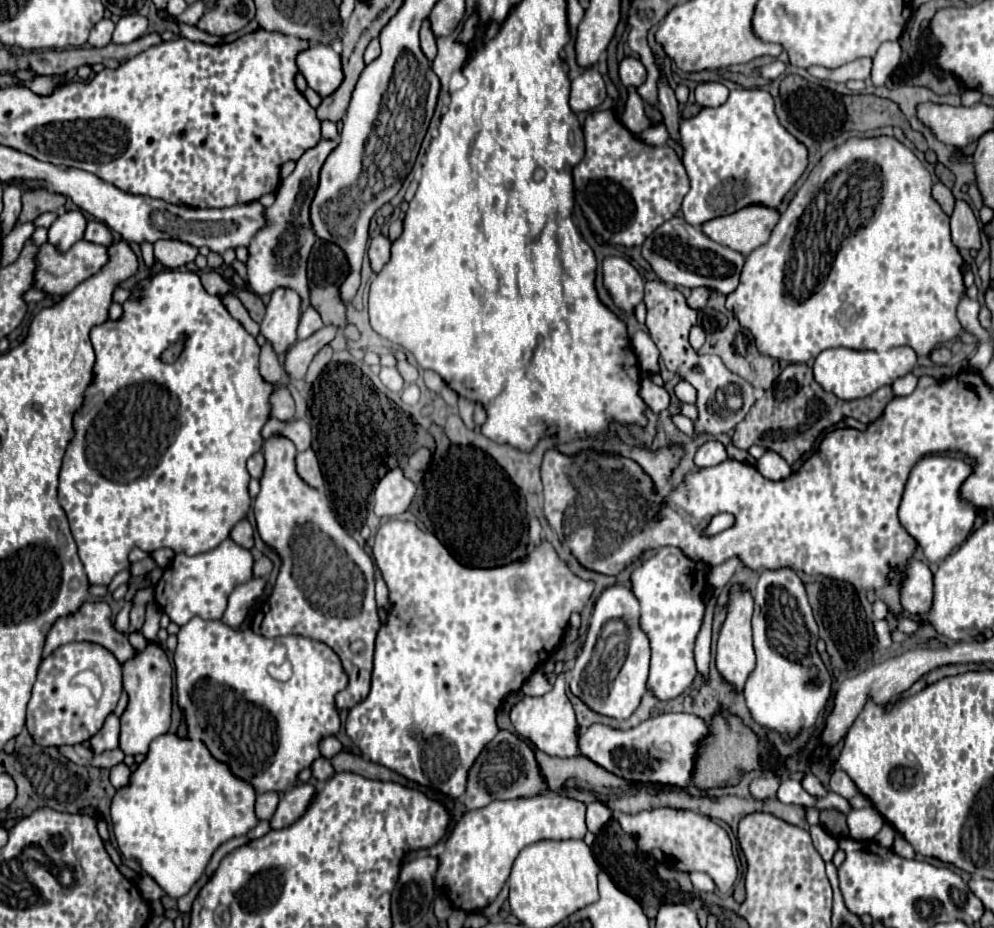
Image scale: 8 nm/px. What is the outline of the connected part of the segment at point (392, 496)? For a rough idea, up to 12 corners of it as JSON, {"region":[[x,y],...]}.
{"region":[[400,467],[374,489],[374,513],[388,519],[404,513],[416,491]]}

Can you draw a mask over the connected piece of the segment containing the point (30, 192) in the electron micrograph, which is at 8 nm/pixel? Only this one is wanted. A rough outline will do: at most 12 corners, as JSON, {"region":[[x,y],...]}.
{"region":[[42,187],[22,195],[20,223],[64,207],[64,195]]}

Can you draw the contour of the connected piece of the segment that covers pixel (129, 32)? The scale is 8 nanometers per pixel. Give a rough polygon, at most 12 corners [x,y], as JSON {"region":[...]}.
{"region":[[138,13],[116,21],[112,41],[130,43],[142,37],[148,19]]}

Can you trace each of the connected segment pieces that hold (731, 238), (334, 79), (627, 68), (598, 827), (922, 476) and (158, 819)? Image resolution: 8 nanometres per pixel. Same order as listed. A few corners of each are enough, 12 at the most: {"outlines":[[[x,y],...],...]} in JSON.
{"outlines":[[[756,203],[706,221],[712,241],[748,255],[770,239],[778,209]],[[310,45],[296,55],[308,87],[328,97],[342,83],[340,55]],[[624,57],[618,65],[626,87],[638,87],[646,79],[640,59]],[[588,803],[588,831],[600,833],[614,811],[602,803]],[[928,455],[908,477],[898,517],[930,563],[972,531],[958,499],[970,465]],[[166,733],[116,791],[122,857],[168,897],[256,827],[256,789]]]}

